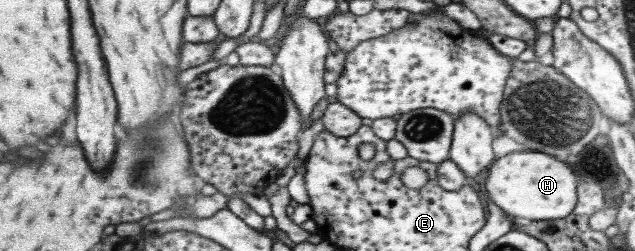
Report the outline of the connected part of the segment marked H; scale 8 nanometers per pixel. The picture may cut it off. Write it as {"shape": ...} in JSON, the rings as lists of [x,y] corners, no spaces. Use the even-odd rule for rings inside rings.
{"shape":[[[529,150],[510,152],[497,158],[479,184],[482,192],[507,216],[551,221],[563,219],[571,213],[577,201],[577,183],[566,164],[558,160],[554,162],[549,154]]]}

